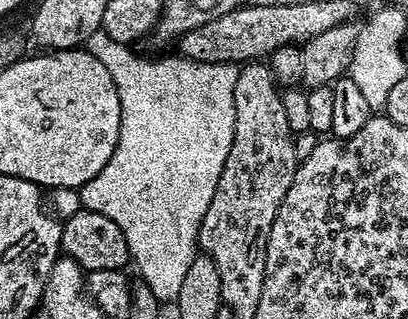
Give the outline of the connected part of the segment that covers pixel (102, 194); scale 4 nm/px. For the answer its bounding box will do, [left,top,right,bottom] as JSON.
[77,30,239,302]

